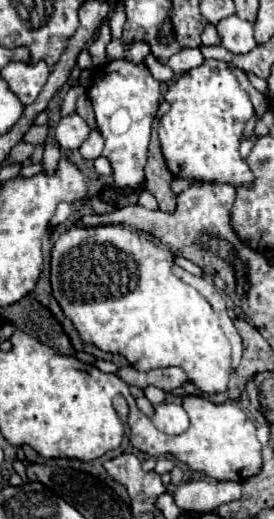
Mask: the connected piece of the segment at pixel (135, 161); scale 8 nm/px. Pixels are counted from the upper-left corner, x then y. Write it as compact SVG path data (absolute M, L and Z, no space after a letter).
M127 58L113 60L99 68L95 84L87 90L95 110L97 130L105 138L103 156L113 166L115 184L123 190L135 190L143 184L143 168L147 162L147 146L151 138L151 124L161 100L161 86L149 74L145 64L133 64Z

